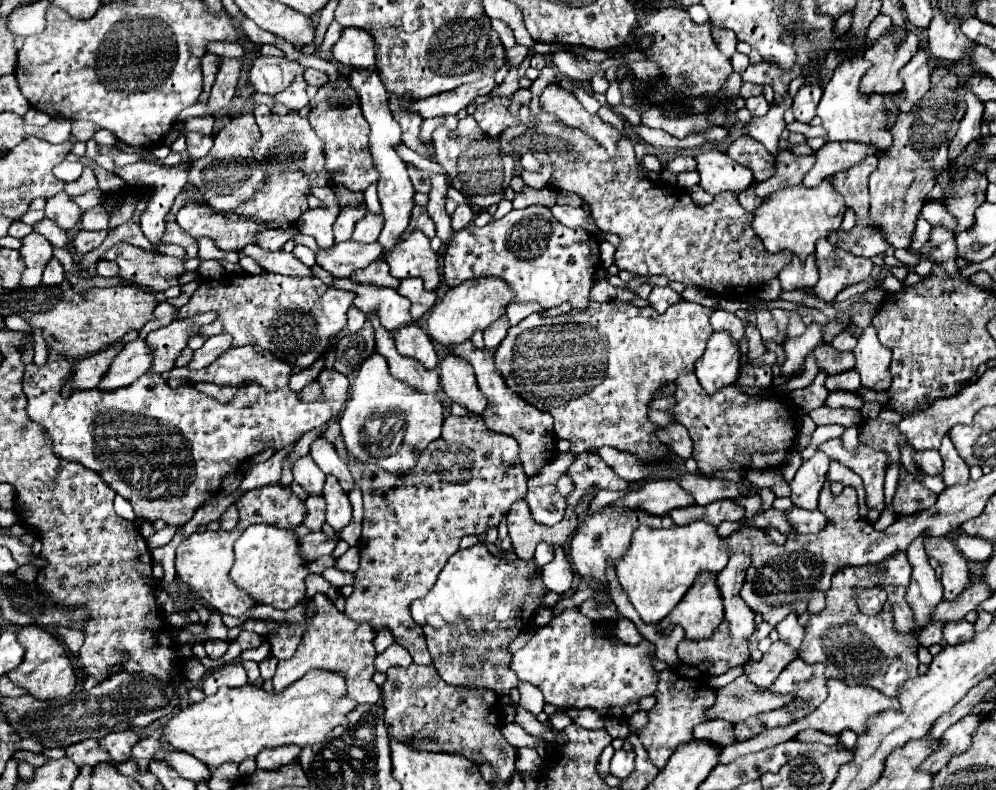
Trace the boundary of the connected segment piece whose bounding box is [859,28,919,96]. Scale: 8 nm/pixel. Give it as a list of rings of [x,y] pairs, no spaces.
[[[893,28],[883,40],[877,40],[863,58],[871,62],[871,68],[865,72],[859,92],[861,94],[895,94],[903,88],[899,70],[915,56],[919,50],[919,40],[913,32],[907,32],[907,40],[899,46],[893,44]]]

